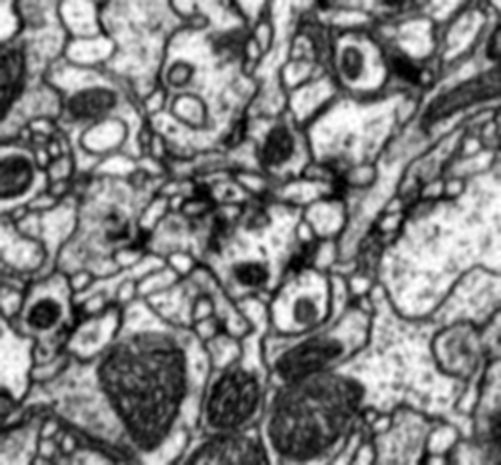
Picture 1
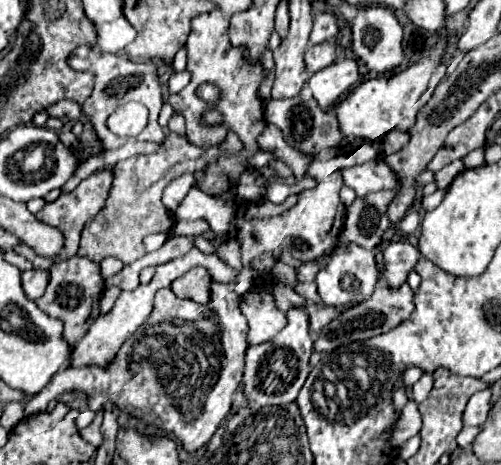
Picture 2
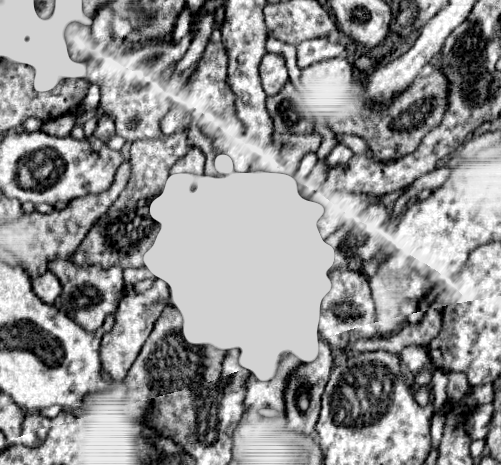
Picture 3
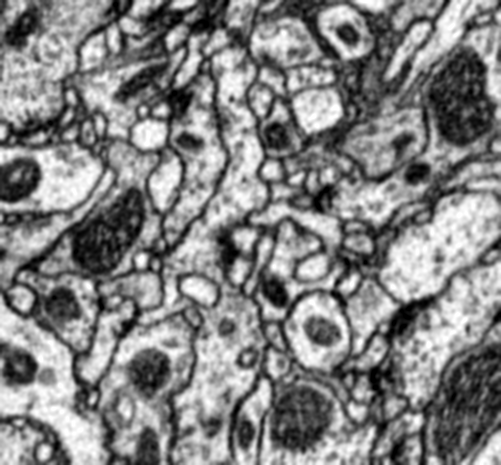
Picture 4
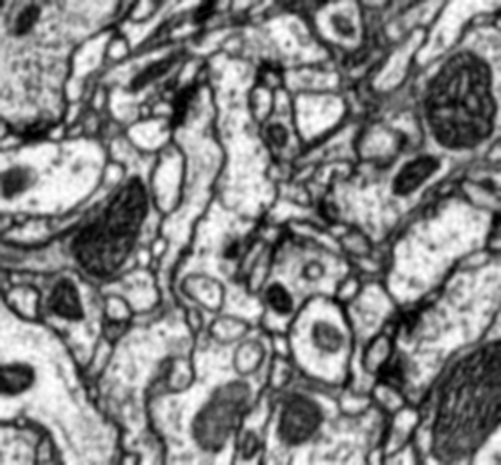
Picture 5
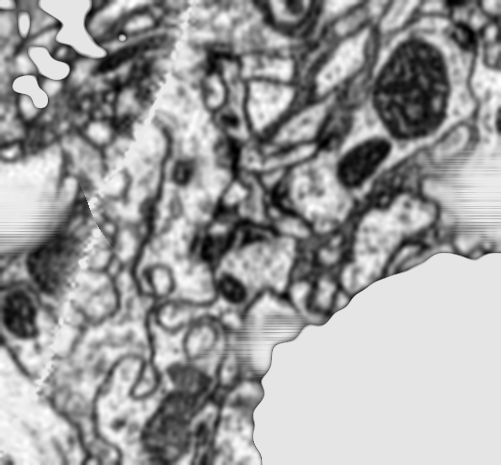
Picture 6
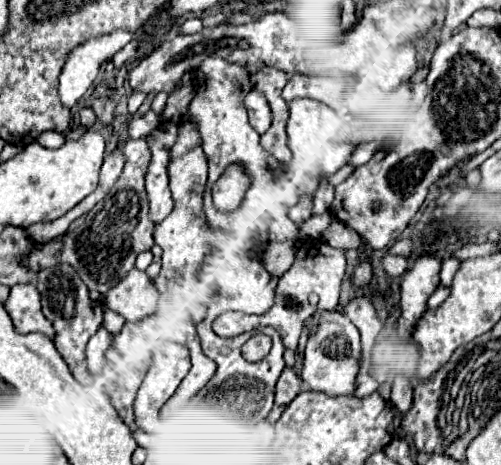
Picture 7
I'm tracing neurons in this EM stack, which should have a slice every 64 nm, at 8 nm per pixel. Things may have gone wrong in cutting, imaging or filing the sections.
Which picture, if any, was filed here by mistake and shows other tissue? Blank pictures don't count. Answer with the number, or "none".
none

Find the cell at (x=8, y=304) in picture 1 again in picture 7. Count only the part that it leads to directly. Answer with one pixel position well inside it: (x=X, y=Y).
(x=23, y=305)

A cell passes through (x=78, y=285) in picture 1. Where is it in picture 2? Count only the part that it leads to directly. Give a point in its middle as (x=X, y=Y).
(x=111, y=267)

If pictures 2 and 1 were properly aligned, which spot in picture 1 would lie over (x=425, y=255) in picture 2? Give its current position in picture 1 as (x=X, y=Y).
(x=385, y=289)

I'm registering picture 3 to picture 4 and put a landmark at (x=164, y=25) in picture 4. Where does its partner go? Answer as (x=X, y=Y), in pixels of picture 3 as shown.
(x=174, y=3)

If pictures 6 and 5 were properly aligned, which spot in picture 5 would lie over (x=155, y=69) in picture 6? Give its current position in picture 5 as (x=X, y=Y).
(x=206, y=68)

